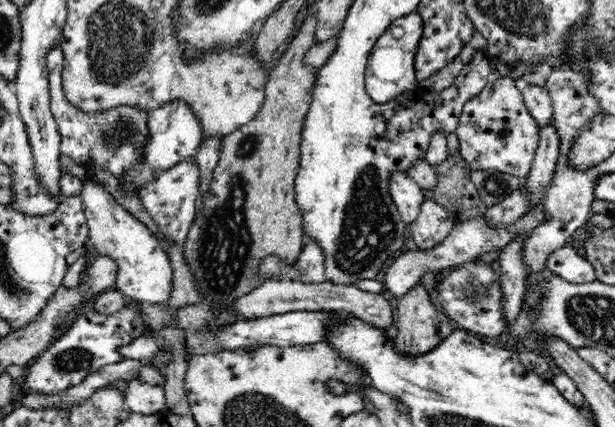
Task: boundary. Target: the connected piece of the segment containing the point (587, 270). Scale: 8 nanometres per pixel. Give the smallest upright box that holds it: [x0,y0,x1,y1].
[547,245,596,283]

